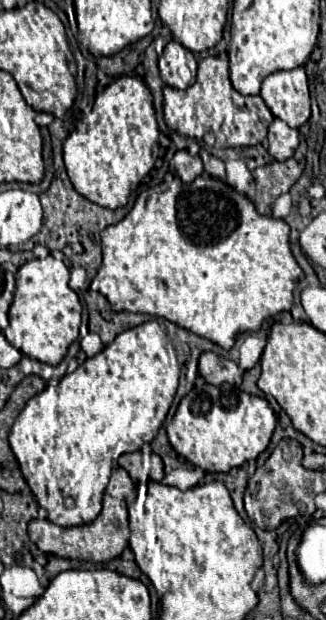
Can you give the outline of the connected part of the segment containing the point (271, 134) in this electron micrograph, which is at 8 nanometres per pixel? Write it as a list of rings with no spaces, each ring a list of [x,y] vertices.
[[[274,119],[268,127],[268,153],[278,161],[286,161],[294,155],[296,147],[298,131],[282,123],[282,119]]]

